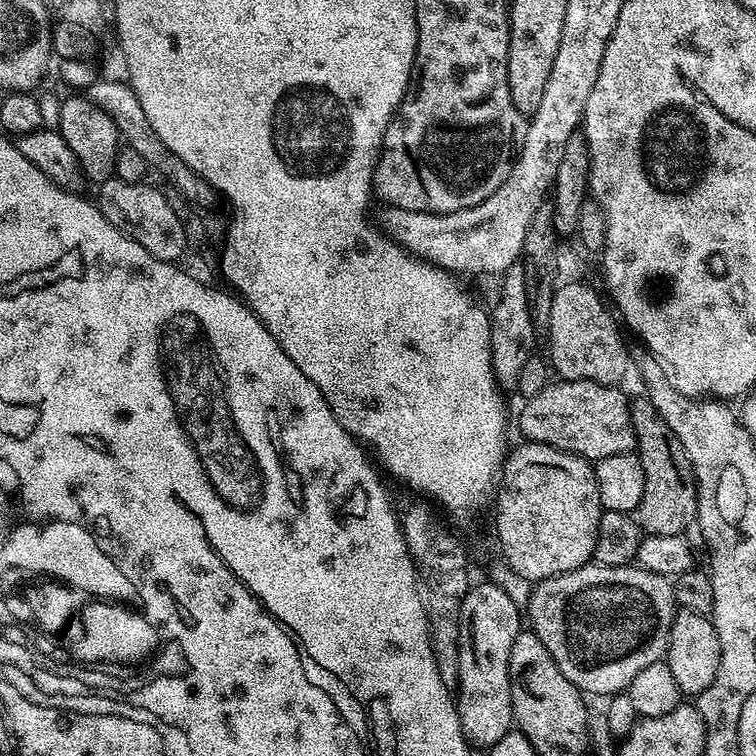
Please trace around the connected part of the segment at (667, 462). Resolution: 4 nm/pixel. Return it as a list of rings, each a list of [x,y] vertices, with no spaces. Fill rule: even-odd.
[[[647,398],[633,399],[630,407],[632,429],[636,435],[634,451],[642,462],[644,475],[642,502],[635,510],[635,519],[650,536],[678,536],[687,533],[687,528],[696,524],[698,510],[696,479],[690,458],[686,458],[686,450],[682,450],[682,442],[678,442],[674,430],[666,426],[662,414],[654,410]]]

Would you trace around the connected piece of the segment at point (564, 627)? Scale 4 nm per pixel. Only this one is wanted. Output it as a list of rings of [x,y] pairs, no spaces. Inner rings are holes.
[[[589,562],[580,568],[539,581],[526,604],[531,631],[550,650],[550,658],[589,697],[607,698],[628,689],[646,666],[664,660],[672,623],[678,611],[674,584],[669,577],[647,572],[639,566],[617,566]]]

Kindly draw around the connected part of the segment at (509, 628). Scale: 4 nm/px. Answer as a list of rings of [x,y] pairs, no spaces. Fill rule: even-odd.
[[[476,584],[469,587],[460,611],[460,692],[458,688],[458,707],[460,709],[460,725],[465,736],[473,745],[496,744],[506,733],[513,731],[512,695],[510,694],[510,646],[514,646],[514,638],[522,631],[522,608],[512,601],[512,596],[504,588],[496,584]]]

